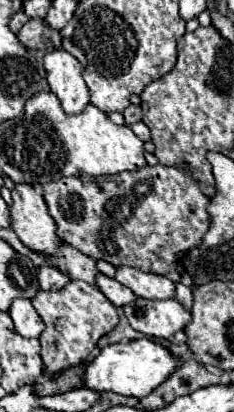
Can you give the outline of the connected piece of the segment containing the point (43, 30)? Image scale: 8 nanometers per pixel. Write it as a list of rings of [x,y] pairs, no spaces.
[[[43,18],[29,20],[17,38],[23,42],[29,50],[55,50],[61,48],[61,34],[59,30],[51,28]]]

